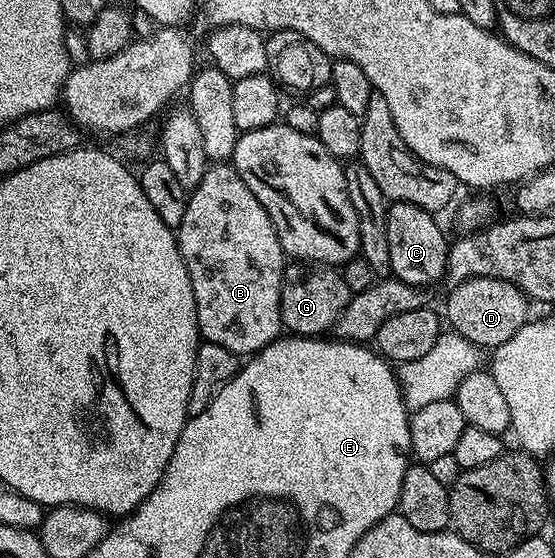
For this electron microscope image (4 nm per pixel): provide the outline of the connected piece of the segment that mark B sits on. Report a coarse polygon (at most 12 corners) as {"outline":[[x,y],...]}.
{"outline":[[229,162],[189,192],[178,248],[205,342],[283,334],[284,252]]}

